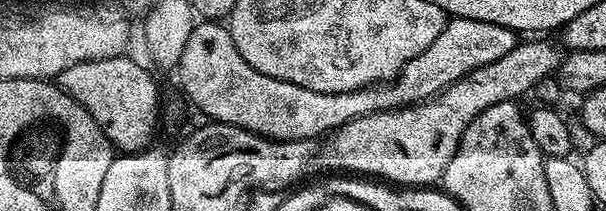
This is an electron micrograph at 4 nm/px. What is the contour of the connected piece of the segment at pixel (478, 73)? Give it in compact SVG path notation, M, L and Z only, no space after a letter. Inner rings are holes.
M549 39L522 40L503 59L471 71L436 97L418 105L363 115L338 126L320 142L319 165L321 161L323 168L333 169L329 171L364 175L397 187L426 187L432 181L440 182L467 127L480 113L487 111L487 107L495 107L495 103L521 99L528 89L536 90L541 81L556 74L563 53L545 40Z

